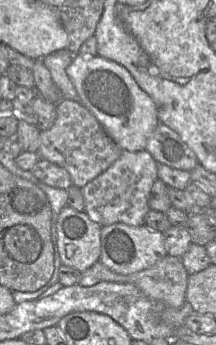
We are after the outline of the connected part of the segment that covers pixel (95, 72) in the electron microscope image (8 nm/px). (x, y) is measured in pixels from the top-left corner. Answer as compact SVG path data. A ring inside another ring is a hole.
M78 53L67 67L67 75L77 91L77 101L95 116L122 150L145 150L148 138L160 123L157 107L124 66L99 55Z

